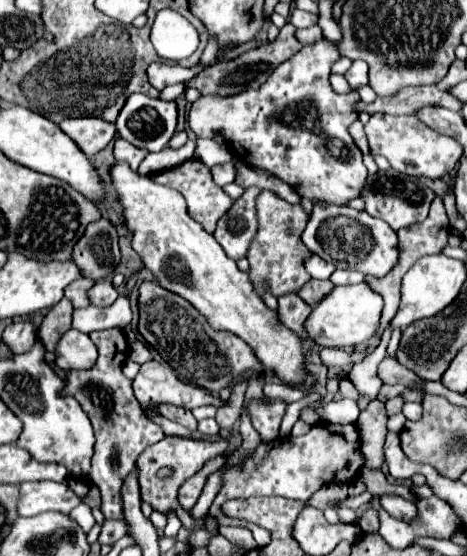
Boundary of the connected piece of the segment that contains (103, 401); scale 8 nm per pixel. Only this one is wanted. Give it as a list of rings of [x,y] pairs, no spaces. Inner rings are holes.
[[[120,328],[112,330],[100,330],[90,332],[92,342],[98,348],[98,362],[90,370],[72,370],[66,376],[66,394],[72,394],[84,412],[88,414],[94,434],[96,434],[96,446],[92,456],[92,470],[90,478],[100,488],[102,494],[102,514],[106,518],[118,518],[122,520],[122,500],[120,500],[120,488],[124,484],[124,478],[134,470],[134,462],[138,454],[146,446],[152,446],[154,442],[160,442],[166,434],[164,430],[146,418],[142,406],[138,406],[138,400],[132,392],[132,380],[128,380],[122,374],[122,364],[128,358],[128,344],[124,338],[124,332]]]

